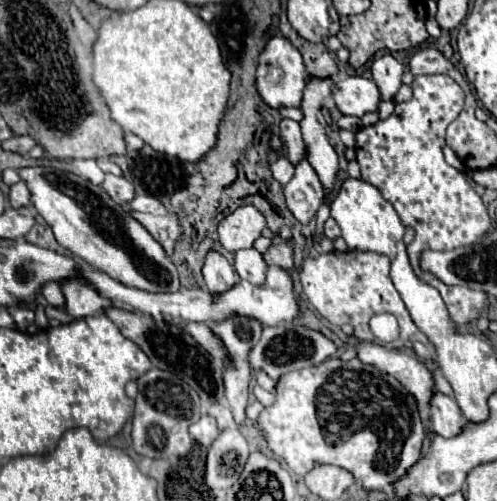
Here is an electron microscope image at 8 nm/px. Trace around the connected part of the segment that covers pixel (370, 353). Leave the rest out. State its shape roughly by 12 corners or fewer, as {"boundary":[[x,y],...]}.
{"boundary":[[371,342],[357,346],[361,362],[395,376],[429,404],[431,370],[421,360]]}

